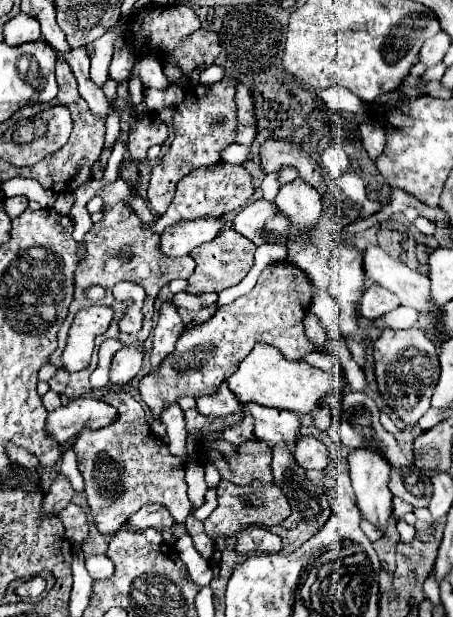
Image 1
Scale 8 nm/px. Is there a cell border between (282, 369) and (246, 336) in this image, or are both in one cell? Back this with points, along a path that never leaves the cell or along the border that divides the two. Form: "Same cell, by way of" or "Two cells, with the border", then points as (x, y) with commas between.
Two cells, with the border (226, 382), (234, 372), (238, 371), (240, 362), (259, 343), (269, 344), (277, 348), (284, 355), (284, 358), (288, 360), (299, 362), (305, 359)

